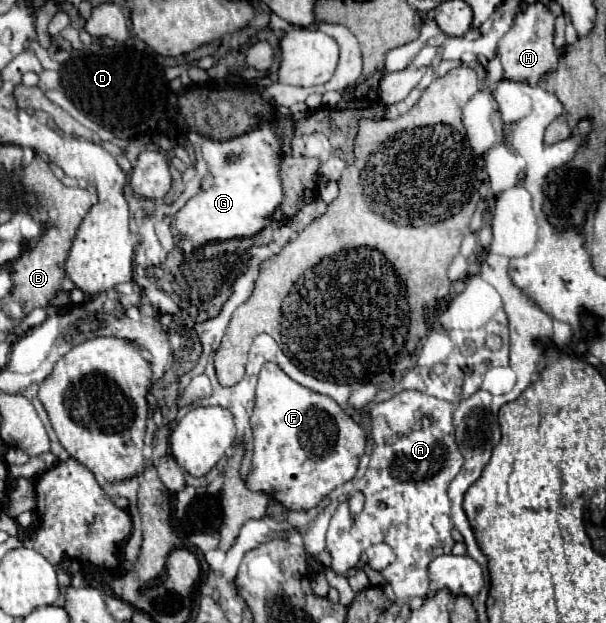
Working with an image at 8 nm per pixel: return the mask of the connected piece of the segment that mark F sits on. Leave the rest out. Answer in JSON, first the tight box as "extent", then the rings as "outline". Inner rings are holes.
{"extent":[246,362,366,510],"outline":[[[266,362],[258,376],[256,404],[250,416],[252,428],[252,470],[246,478],[246,486],[254,492],[264,492],[278,500],[288,510],[310,510],[320,504],[334,488],[350,482],[364,456],[366,432],[356,424],[330,396],[318,394],[296,380],[292,380],[278,364]]]}

